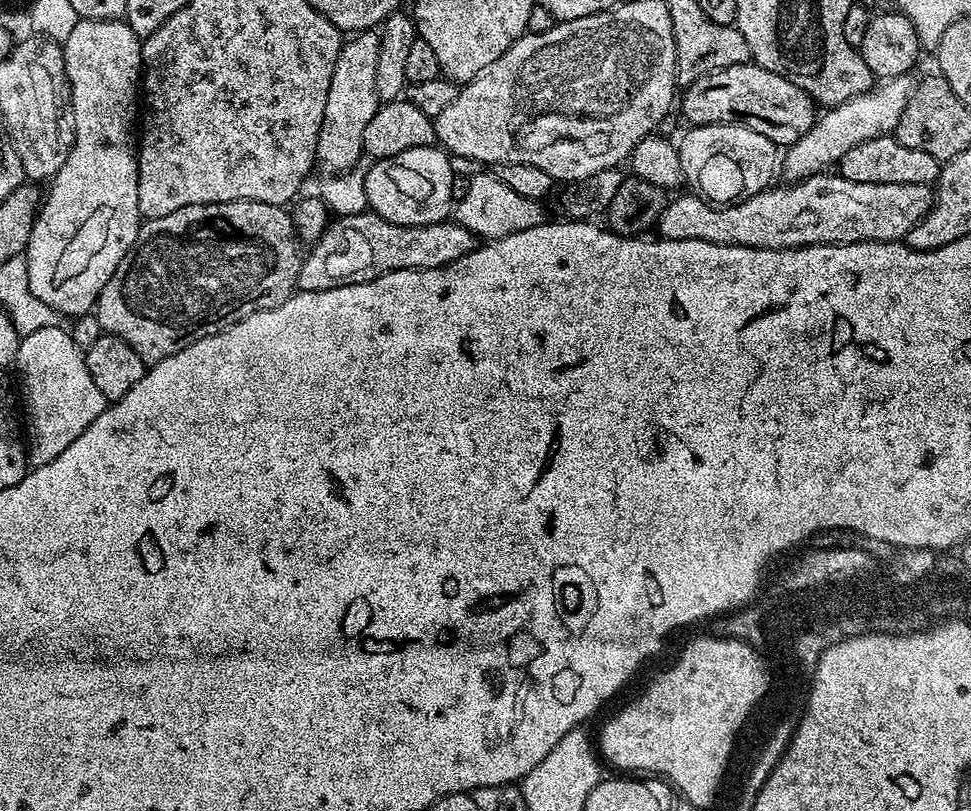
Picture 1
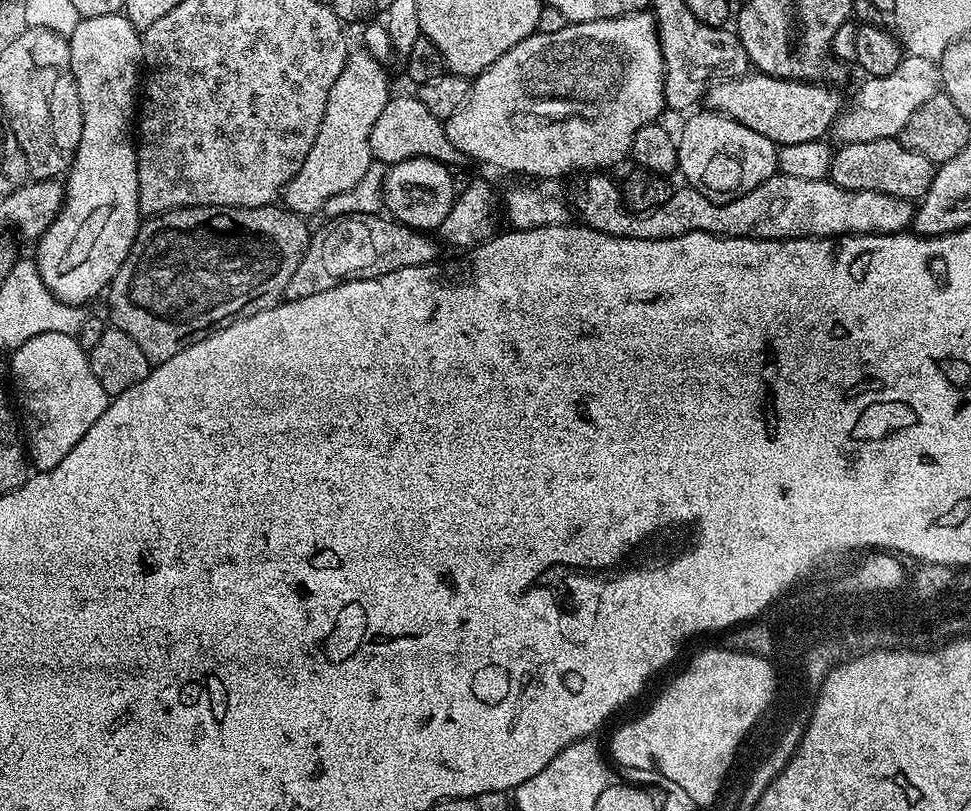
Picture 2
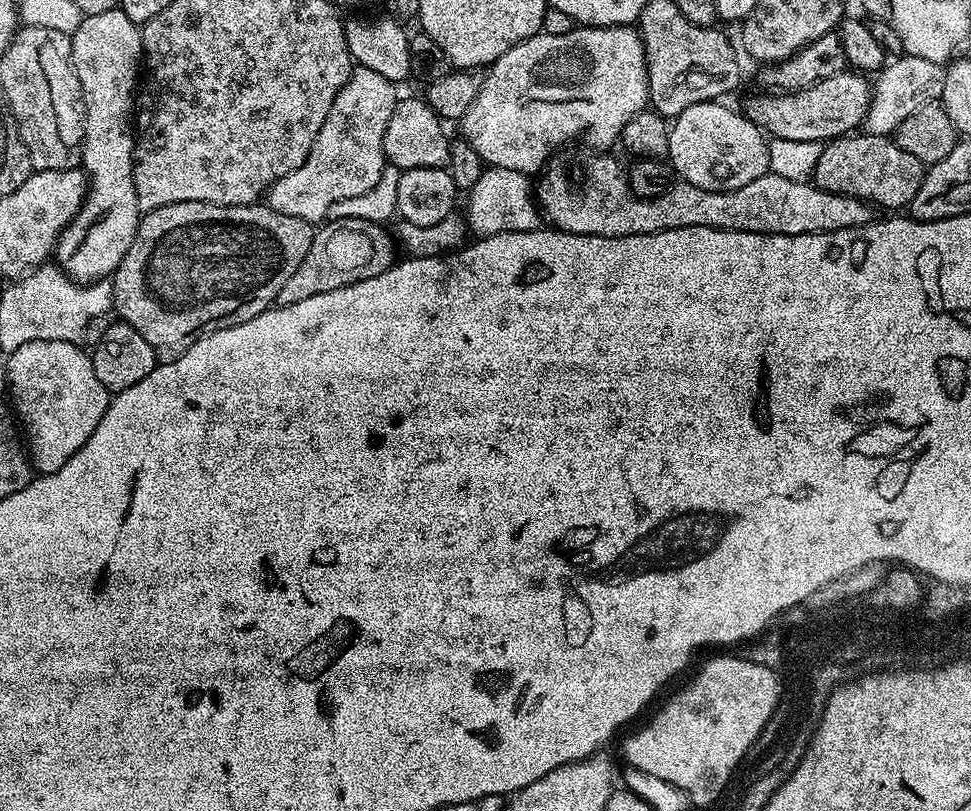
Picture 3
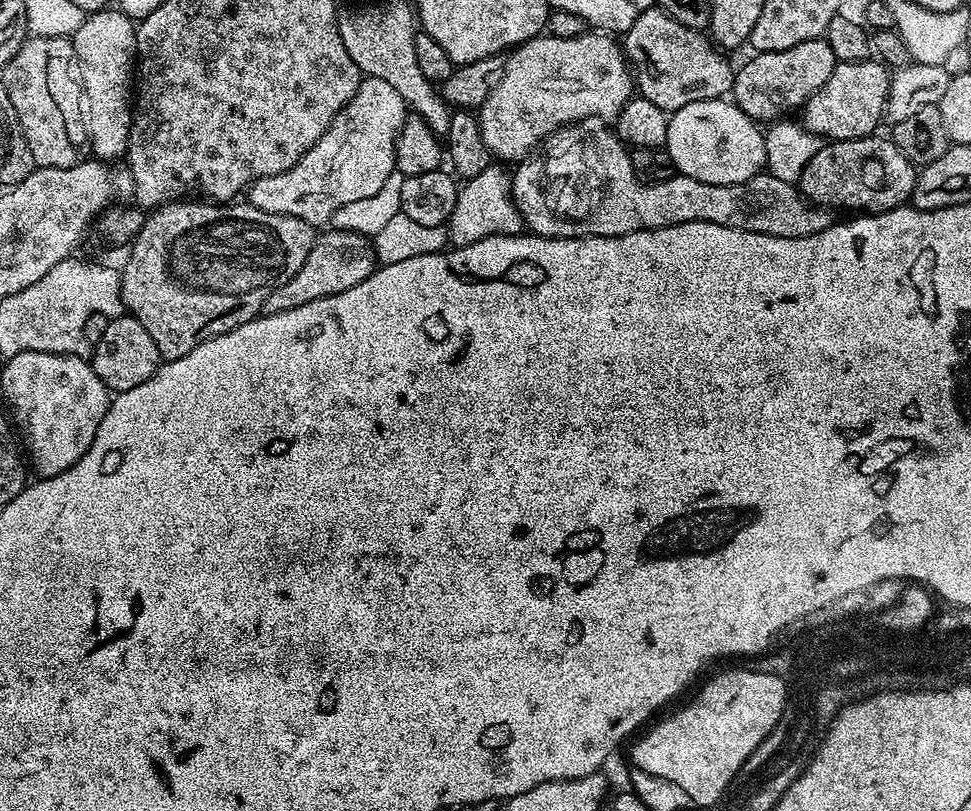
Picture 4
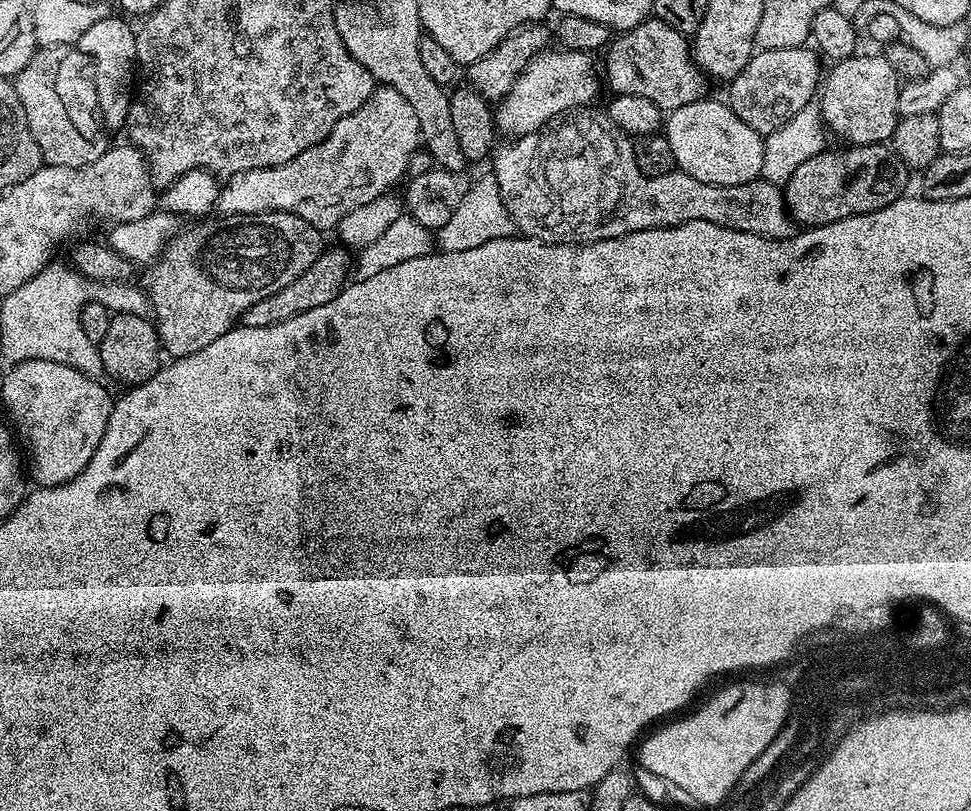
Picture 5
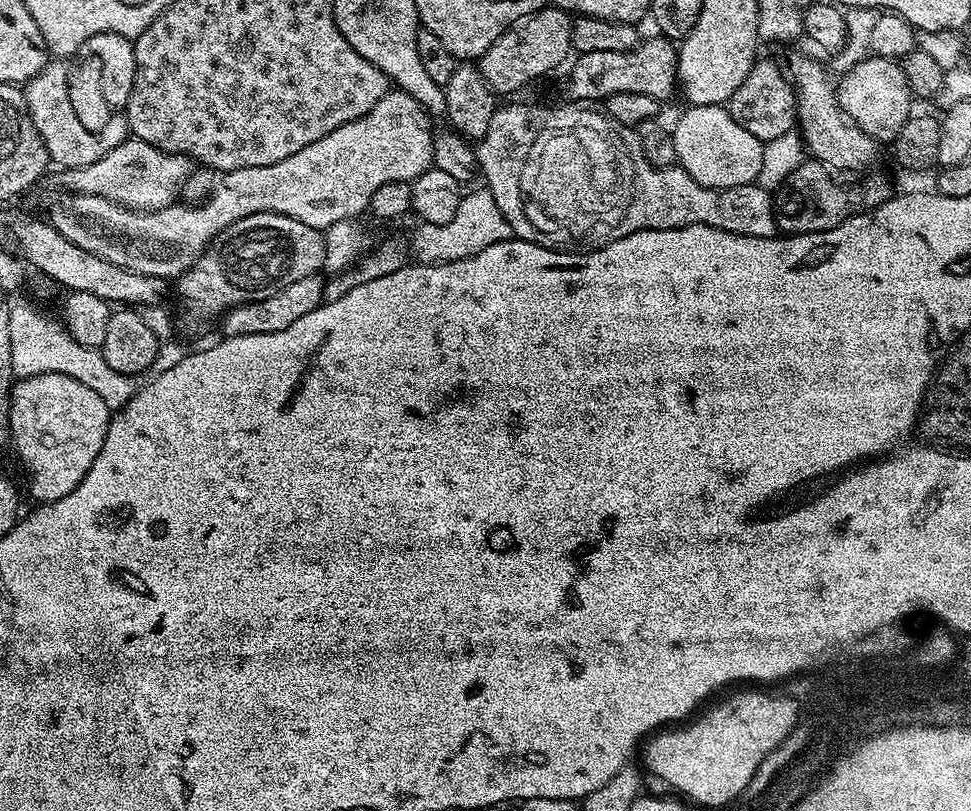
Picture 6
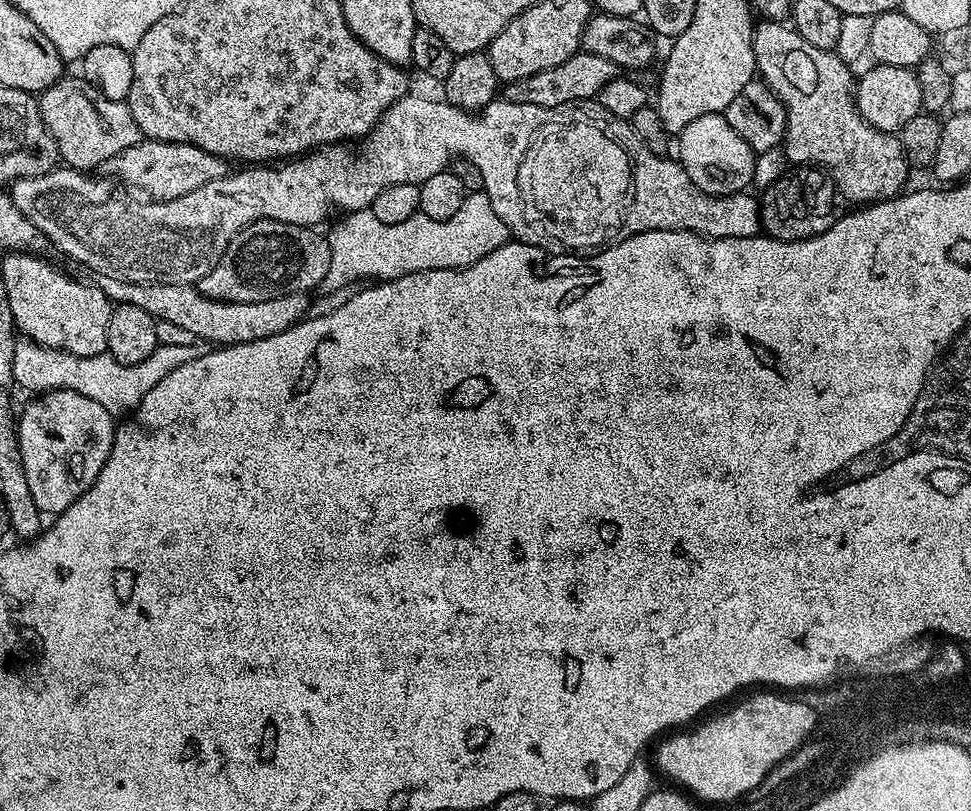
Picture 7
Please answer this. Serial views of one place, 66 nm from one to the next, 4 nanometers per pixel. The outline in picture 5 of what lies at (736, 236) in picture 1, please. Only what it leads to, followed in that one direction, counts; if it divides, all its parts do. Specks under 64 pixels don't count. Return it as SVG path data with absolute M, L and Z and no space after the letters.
M585 106L565 115L559 122L549 123L539 132L509 139L504 142L508 144L501 143L493 151L490 172L498 182L502 202L506 202L506 210L516 223L517 233L541 240L543 244L593 244L596 240L618 238L628 232L669 228L701 220L771 240L786 240L796 235L798 225L784 204L784 193L780 186L761 178L738 186L718 186L698 182L679 170L663 178L642 174L634 158L633 137L614 126L607 111L595 112L594 109Z

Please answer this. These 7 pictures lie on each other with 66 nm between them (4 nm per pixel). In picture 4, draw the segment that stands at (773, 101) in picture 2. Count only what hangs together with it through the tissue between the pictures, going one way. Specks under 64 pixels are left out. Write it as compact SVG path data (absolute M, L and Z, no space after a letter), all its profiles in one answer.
M875 58L837 63L834 74L826 78L826 86L804 103L803 128L828 142L873 135L886 116L889 79L889 69Z

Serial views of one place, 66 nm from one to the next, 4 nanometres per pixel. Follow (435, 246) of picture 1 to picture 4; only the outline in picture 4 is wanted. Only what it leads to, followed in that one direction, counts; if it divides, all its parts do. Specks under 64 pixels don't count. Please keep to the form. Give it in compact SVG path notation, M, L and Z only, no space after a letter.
M333 228L317 235L310 254L306 254L306 262L298 269L298 274L290 278L270 298L266 298L263 315L278 314L282 310L294 310L294 306L306 306L306 302L314 302L323 296L338 294L342 290L350 290L350 286L358 286L375 272L378 267L373 241L362 233Z

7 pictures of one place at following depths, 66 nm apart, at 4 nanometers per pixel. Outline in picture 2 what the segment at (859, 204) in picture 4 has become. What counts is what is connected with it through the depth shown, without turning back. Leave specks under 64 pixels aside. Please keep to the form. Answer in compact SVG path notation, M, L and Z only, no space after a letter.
M878 138L874 142L839 145L831 153L831 164L827 175L832 183L846 190L855 192L870 190L916 202L926 194L936 170L937 165L933 164L930 158L922 158L922 154L910 150L900 143L899 139Z

